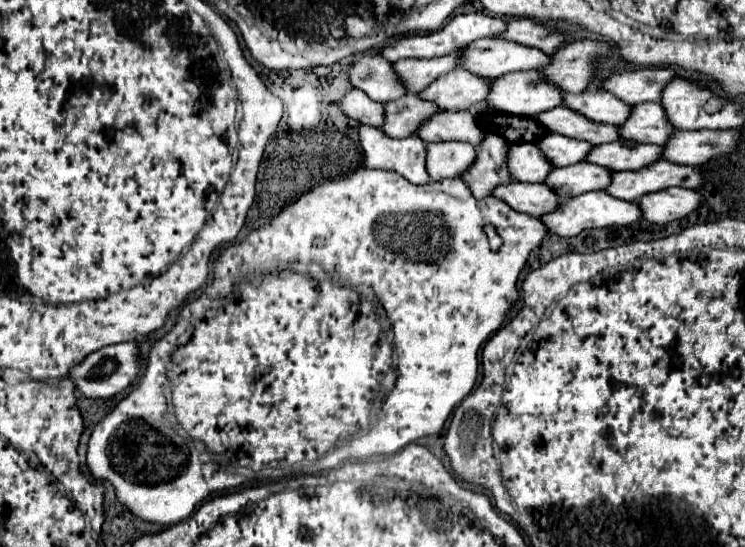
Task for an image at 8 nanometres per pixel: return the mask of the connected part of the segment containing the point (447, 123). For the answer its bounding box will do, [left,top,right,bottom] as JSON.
[418,111,486,147]

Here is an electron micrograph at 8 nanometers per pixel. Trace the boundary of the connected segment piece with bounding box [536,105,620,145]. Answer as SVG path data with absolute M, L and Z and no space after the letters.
M566 105L554 107L552 111L544 111L544 115L538 115L540 123L548 127L552 133L568 135L574 139L584 139L594 145L612 143L620 139L620 125L608 125L608 123L596 123L576 111L572 111Z

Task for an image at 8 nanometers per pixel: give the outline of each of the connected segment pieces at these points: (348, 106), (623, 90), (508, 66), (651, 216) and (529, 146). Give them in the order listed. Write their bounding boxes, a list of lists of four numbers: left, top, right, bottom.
[[342,89,384,127],[604,67,676,105],[464,39,552,79],[638,187,704,225],[508,143,554,183]]

